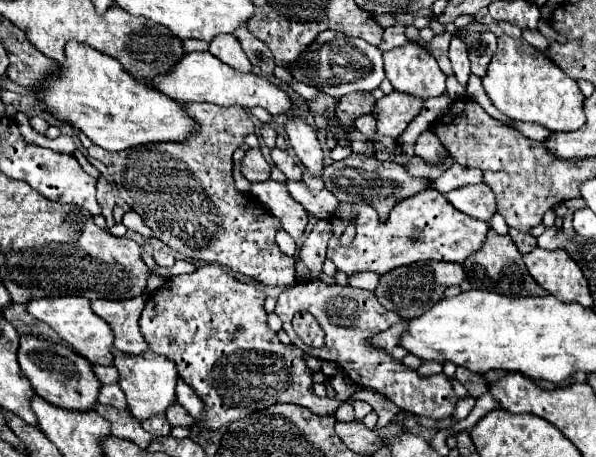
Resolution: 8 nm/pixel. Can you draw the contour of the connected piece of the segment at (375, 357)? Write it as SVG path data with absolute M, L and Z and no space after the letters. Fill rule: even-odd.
M305 281L297 283L291 289L285 289L279 299L275 313L283 321L283 329L291 337L291 343L297 347L303 347L305 353L317 357L317 359L327 359L335 361L345 375L351 377L351 381L359 387L373 389L387 397L391 403L395 403L399 409L421 415L421 417L431 417L431 419L445 419L453 415L453 407L457 403L457 395L453 393L453 387L447 379L447 375L429 375L421 377L417 369L409 369L401 361L395 361L387 351L381 347L375 347L369 343L371 337L377 333L389 329L393 323L397 323L401 317L395 315L393 311L387 311L379 299L375 299L373 291L367 289L355 289L351 285L325 285L323 281ZM295 311L309 311L315 315L325 331L325 347L313 349L303 345L303 341L297 337L297 333L291 329L291 319Z

